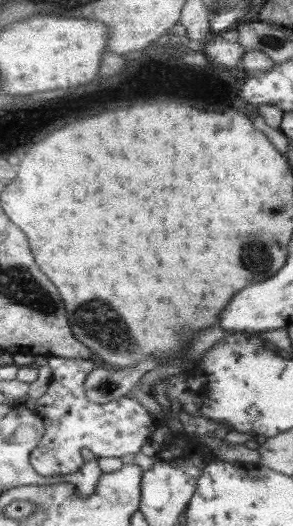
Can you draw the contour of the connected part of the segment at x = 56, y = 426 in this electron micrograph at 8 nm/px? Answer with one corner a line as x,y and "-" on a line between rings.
47,356
47,359
52,370
48,390
30,404
45,426
45,433
29,458
37,474
47,477
70,475
84,464
85,450
93,452
98,458
120,458
124,454
136,454
152,440
158,423
140,402
128,396
108,404
88,402
83,384
87,374
96,368
94,362
56,356

